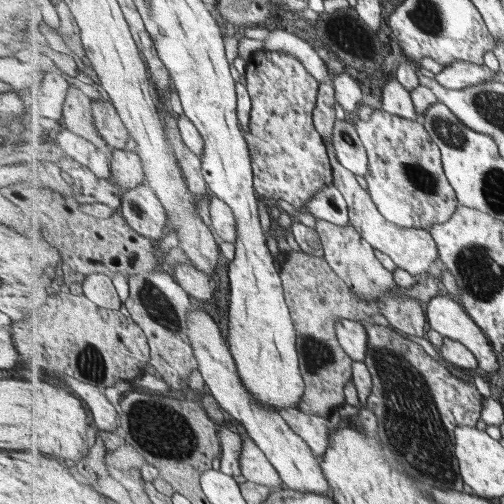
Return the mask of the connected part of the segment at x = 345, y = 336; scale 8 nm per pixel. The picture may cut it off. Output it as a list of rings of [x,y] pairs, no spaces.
[[[349,319],[337,320],[337,338],[354,362],[367,359],[370,341],[363,324]]]

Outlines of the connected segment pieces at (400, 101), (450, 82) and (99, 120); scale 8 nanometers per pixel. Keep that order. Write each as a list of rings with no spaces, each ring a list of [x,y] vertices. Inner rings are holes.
[[[391,77],[381,92],[381,108],[383,110],[409,120],[422,119],[422,116],[417,112],[415,104],[413,104],[411,91],[407,90],[397,78]]]
[[[461,61],[444,67],[439,74],[435,75],[435,80],[445,88],[463,90],[493,80],[493,76],[495,76],[495,71],[487,65],[481,66]]]
[[[99,98],[91,100],[91,107],[101,136],[115,149],[127,148],[132,136],[113,103]]]

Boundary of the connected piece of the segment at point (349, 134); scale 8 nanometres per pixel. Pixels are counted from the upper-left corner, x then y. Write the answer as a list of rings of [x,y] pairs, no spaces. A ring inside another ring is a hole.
[[[347,117],[344,121],[336,120],[334,145],[338,159],[345,168],[362,177],[369,174],[369,153],[356,129],[353,118]]]

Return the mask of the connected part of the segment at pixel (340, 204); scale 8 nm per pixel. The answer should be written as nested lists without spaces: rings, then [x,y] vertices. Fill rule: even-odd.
[[[333,184],[323,187],[307,204],[308,212],[316,218],[347,226],[350,223],[348,202]]]

